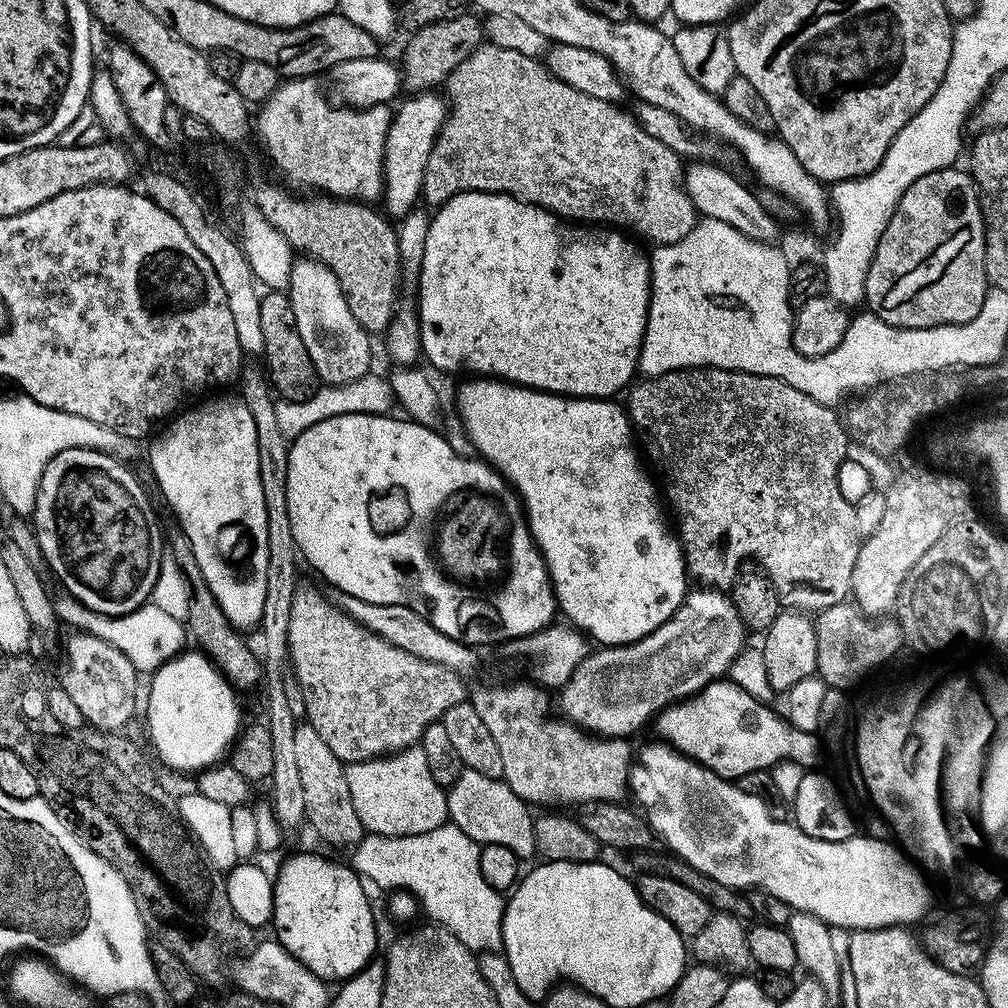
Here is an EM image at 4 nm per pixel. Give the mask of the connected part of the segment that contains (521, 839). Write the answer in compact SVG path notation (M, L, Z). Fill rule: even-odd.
M464 768L460 776L447 789L448 815L451 823L462 828L470 839L477 844L501 844L508 847L519 858L537 855L535 844L534 816L528 813L529 805L519 800L510 790L508 785L500 780L481 779L476 788L478 777L474 770ZM476 804L480 807L480 813L476 816Z

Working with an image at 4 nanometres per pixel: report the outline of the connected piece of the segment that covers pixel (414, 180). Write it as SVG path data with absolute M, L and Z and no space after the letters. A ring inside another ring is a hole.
M436 90L409 95L401 99L399 104L400 109L397 107L393 111L388 133L384 135L386 146L382 205L384 204L385 208L383 211L389 217L396 216L395 218L403 218L412 211L418 194L423 193L426 162L430 162L430 150L434 150L434 142L438 138L441 126L444 125L444 117L448 115L449 109L445 97Z

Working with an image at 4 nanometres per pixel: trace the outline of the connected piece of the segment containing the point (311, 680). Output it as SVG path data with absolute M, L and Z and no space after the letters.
M297 587L294 594L294 606L290 606L290 630L288 631L286 652L290 657L290 664L292 660L293 670L296 671L296 680L300 683L300 692L304 695L304 712L308 715L305 716L307 723L312 724L314 730L318 730L318 734L322 734L326 746L330 746L330 750L334 750L336 757L343 760L345 765L361 764L364 760L375 760L385 754L402 752L405 748L413 747L423 736L426 726L437 723L443 717L444 712L450 710L450 706L465 703L466 700L466 692L464 696L465 677L461 673L452 672L451 669L441 664L427 663L422 658L418 658L414 654L383 640L381 636L359 624L352 616L348 616L340 609L339 603L332 601L331 604L316 588Z

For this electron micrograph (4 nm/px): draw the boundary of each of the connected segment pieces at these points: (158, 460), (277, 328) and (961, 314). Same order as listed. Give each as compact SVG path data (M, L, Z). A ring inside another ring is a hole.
M205 399L203 402L200 402L205 402L205 404L198 405L193 412L188 412L189 410L181 411L179 415L167 425L169 428L166 429L160 437L157 435L155 439L151 441L153 444L152 449L148 452L148 460L152 463L152 472L156 475L156 484L160 487L160 492L164 495L165 502L172 507L173 514L180 519L177 520L178 527L186 534L186 538L190 538L192 549L194 550L194 558L198 562L198 570L202 570L202 578L206 578L206 586L210 586L210 594L214 594L214 598L218 598L218 606L222 606L222 610L231 624L238 630L245 630L244 628L252 628L255 624L257 627L257 625L263 621L266 594L268 593L266 502L262 498L262 478L258 474L258 434L256 433L256 423L252 417L252 411L248 409L248 405L243 399L207 400L208 399Z
M265 291L260 297L258 314L262 318L262 359L268 367L268 376L272 379L271 387L274 392L276 387L275 395L280 400L291 400L293 404L309 400L317 390L318 377L314 370L314 362L310 362L310 350L306 350L305 333L298 330L298 322L294 318L287 291Z
M956 166L943 168L918 178L918 182L902 194L886 230L880 235L866 274L864 304L867 311L892 327L962 326L982 310L984 295L990 287L984 273L984 215L975 182L967 171L958 169Z

